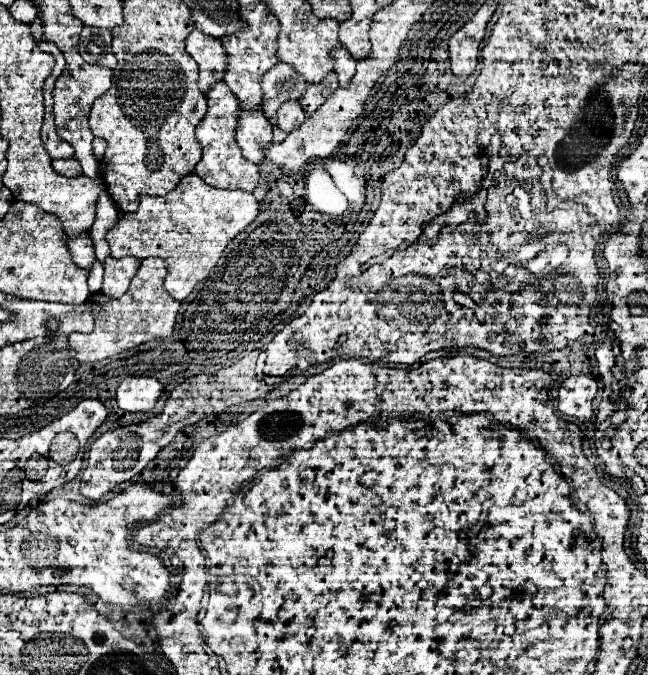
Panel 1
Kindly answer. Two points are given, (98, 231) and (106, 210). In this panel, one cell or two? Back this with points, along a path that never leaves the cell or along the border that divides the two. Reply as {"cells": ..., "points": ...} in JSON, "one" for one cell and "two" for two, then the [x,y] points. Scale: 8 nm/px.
{"cells":"one","points":[[105,222]]}

